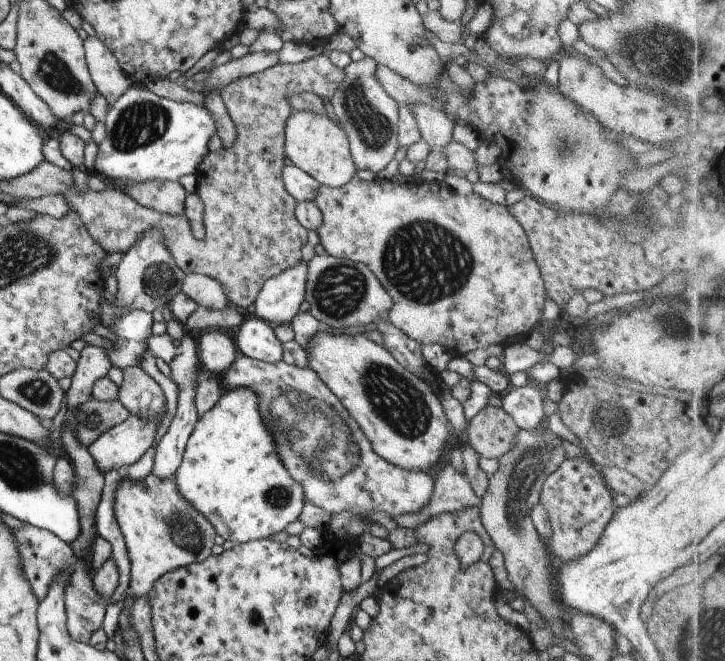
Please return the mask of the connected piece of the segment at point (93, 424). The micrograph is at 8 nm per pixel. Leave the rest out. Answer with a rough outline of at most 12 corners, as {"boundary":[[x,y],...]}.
{"boundary":[[89,398],[74,413],[87,446],[129,415],[117,398]]}

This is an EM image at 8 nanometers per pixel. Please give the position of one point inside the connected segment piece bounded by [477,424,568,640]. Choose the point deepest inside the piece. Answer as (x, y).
(504, 510)

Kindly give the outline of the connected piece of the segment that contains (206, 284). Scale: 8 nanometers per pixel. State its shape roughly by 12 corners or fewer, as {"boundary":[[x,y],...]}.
{"boundary":[[186,273],[179,290],[197,306],[229,304],[222,286],[199,273]]}

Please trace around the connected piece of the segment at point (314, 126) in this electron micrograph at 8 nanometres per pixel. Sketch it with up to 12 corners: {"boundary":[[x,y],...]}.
{"boundary":[[293,111],[284,155],[320,185],[355,177],[348,140],[327,115]]}

